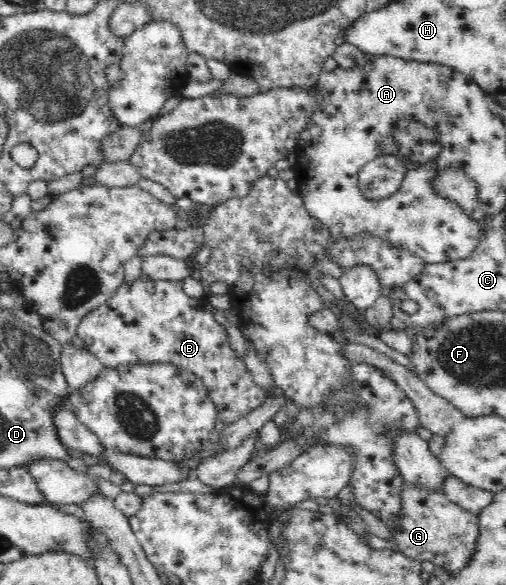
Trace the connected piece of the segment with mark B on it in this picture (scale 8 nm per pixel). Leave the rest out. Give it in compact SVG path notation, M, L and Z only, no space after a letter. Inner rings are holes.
M138 278L131 283L122 283L106 304L90 312L89 316L81 321L77 335L84 342L86 350L94 354L105 367L164 364L190 372L202 381L207 399L216 407L217 420L224 426L231 425L260 408L267 396L265 390L254 383L244 361L233 350L227 328L216 322L216 312L206 299L186 295L182 290L182 281L141 281Z

